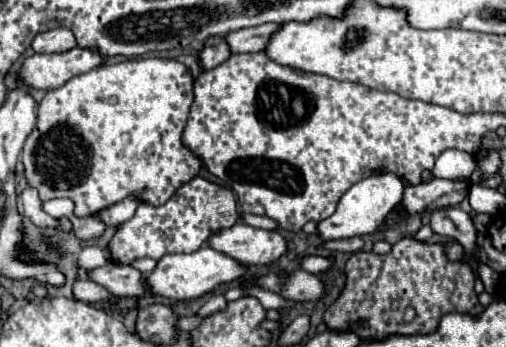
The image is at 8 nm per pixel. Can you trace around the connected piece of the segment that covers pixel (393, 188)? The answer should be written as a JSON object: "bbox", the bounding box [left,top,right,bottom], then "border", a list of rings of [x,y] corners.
{"bbox":[316,173,404,241],"border":[[[394,173],[372,175],[368,179],[362,179],[362,181],[354,183],[340,197],[340,201],[336,205],[336,211],[330,217],[322,219],[316,229],[318,229],[318,233],[324,241],[326,239],[348,239],[348,237],[354,237],[354,235],[370,235],[370,233],[384,227],[386,215],[400,205],[402,191],[404,191],[404,183]]]}

